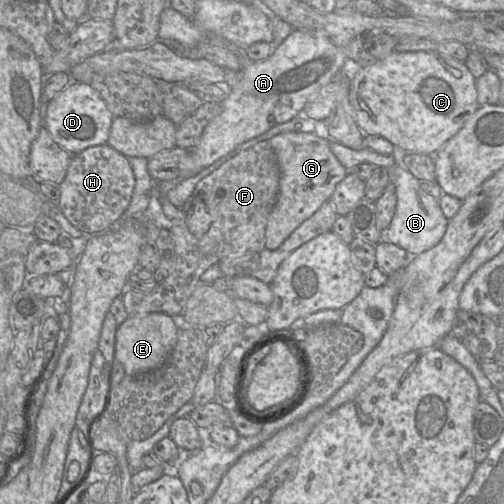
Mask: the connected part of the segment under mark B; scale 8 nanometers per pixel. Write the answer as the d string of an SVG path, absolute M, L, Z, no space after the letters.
M329 140L329 144L332 153L348 171L361 163L370 163L387 169L389 181L396 190L396 209L389 226L381 231L383 233L382 240L401 247L410 256L419 255L440 242L446 232L449 220L444 216L439 200L425 194L420 187L420 181L406 168L397 165L392 155L379 154L367 147L353 150L333 140Z

